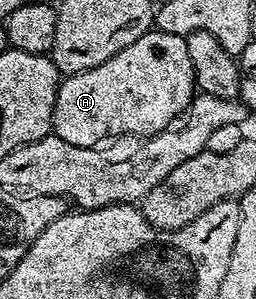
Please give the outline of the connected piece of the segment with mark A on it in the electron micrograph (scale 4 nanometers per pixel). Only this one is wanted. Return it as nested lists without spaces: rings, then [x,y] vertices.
[[[152,29],[108,61],[60,82],[52,132],[78,148],[98,146],[116,135],[155,135],[186,112],[196,91],[186,38]]]

